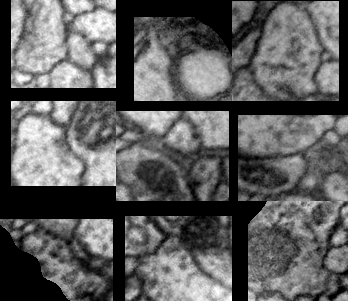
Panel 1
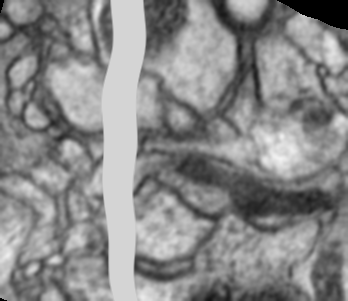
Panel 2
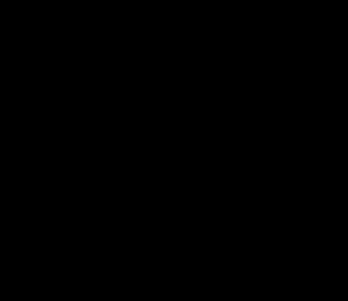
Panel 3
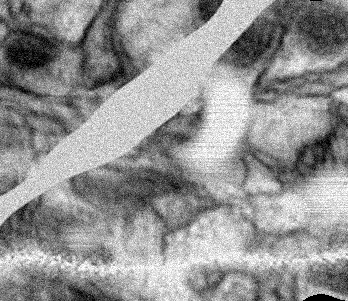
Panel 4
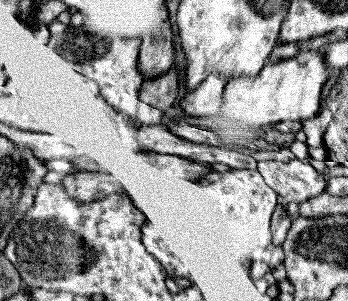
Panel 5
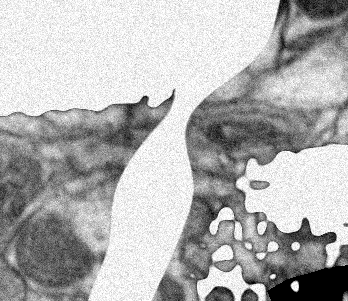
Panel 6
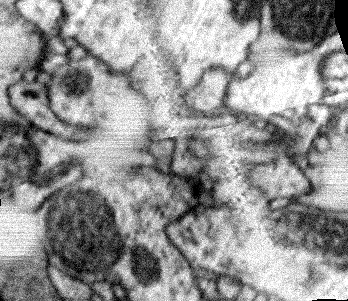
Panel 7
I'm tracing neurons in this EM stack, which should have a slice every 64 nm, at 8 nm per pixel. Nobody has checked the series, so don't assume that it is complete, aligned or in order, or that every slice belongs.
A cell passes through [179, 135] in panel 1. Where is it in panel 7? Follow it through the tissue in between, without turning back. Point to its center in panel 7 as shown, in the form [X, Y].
[208, 95]

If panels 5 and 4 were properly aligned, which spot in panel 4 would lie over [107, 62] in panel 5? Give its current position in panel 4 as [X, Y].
[59, 64]

